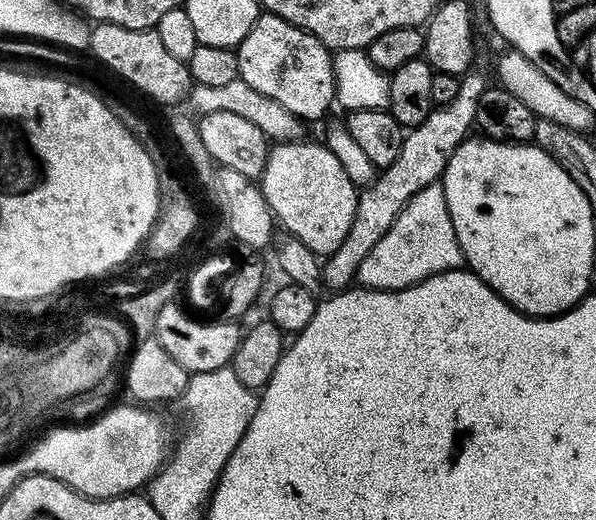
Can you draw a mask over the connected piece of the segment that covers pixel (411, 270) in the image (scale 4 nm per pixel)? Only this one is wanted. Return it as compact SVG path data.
M441 183L424 186L404 210L392 222L388 234L368 250L368 258L360 262L356 280L363 288L377 288L379 292L398 292L410 288L429 276L441 272L453 272L463 267L460 242L456 242L456 230L452 230L452 214L448 214L448 202L444 198Z

